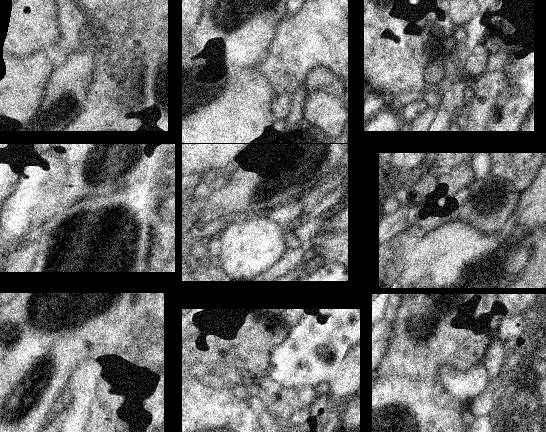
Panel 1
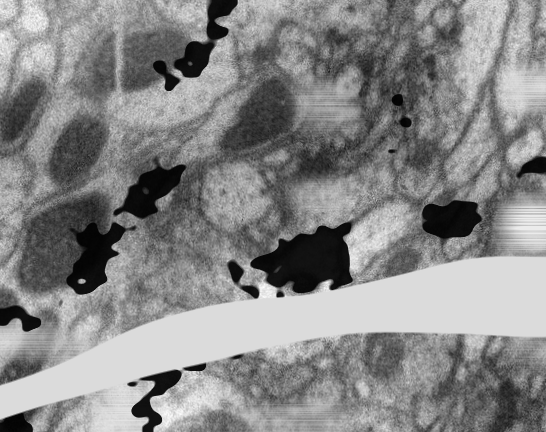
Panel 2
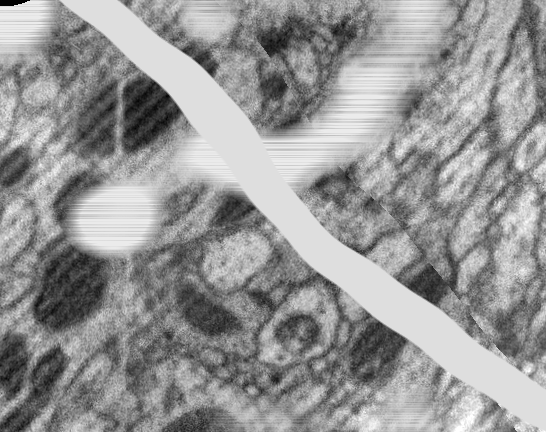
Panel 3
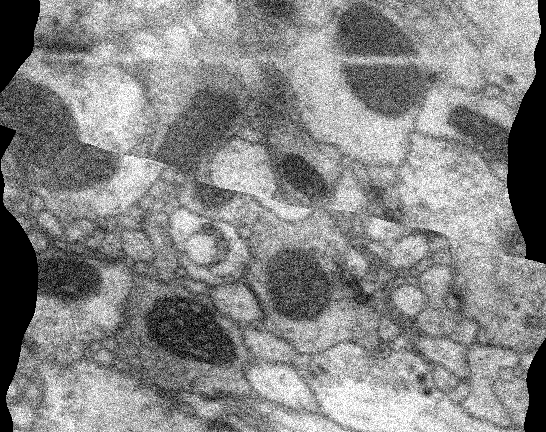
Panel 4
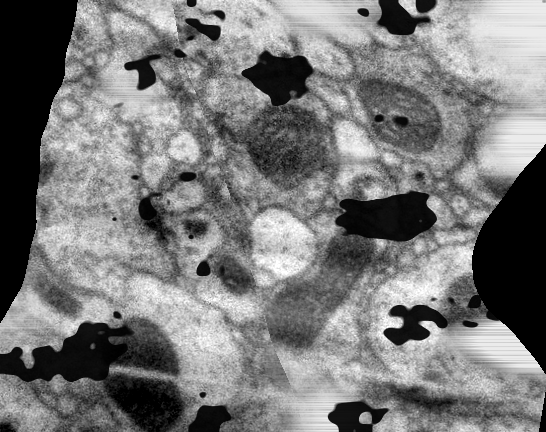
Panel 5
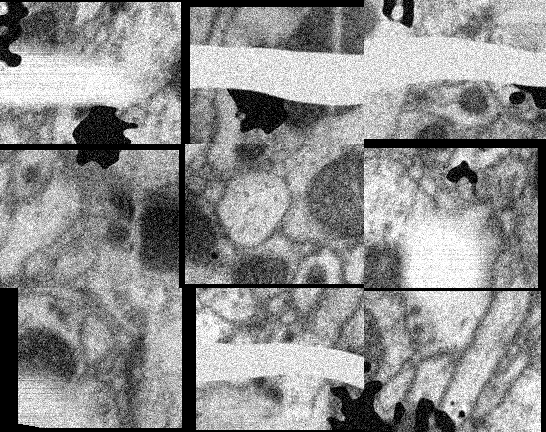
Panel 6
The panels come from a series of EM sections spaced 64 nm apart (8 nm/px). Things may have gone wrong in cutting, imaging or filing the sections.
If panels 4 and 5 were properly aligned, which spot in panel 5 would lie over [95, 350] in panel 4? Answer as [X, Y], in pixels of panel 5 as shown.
[493, 109]

